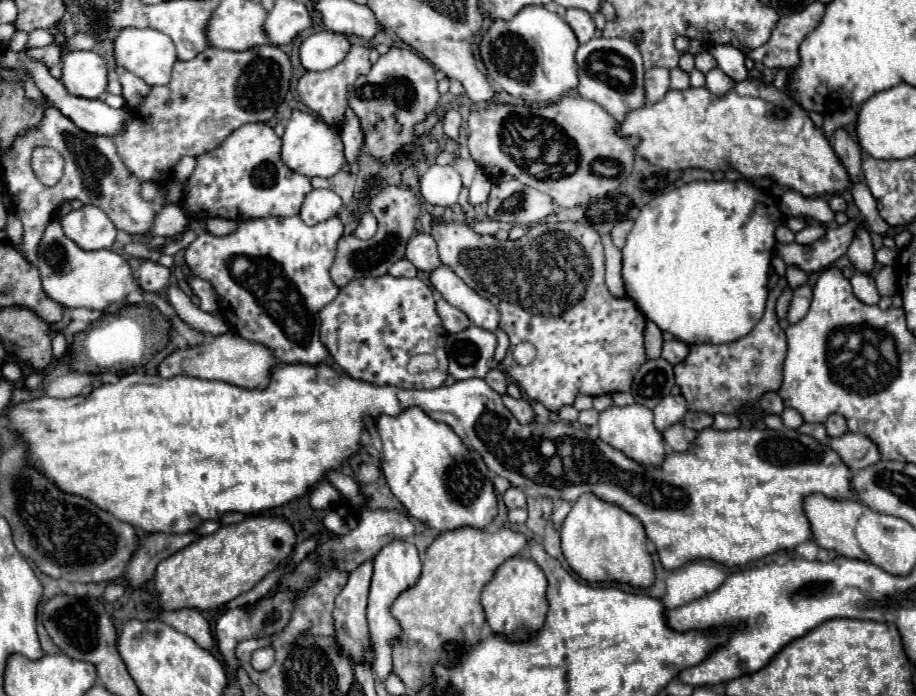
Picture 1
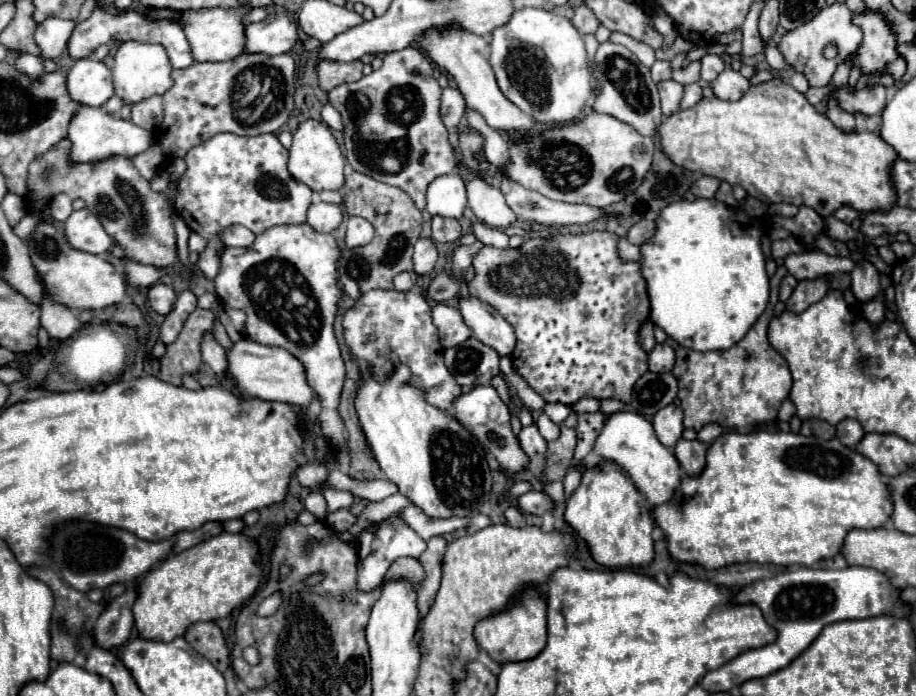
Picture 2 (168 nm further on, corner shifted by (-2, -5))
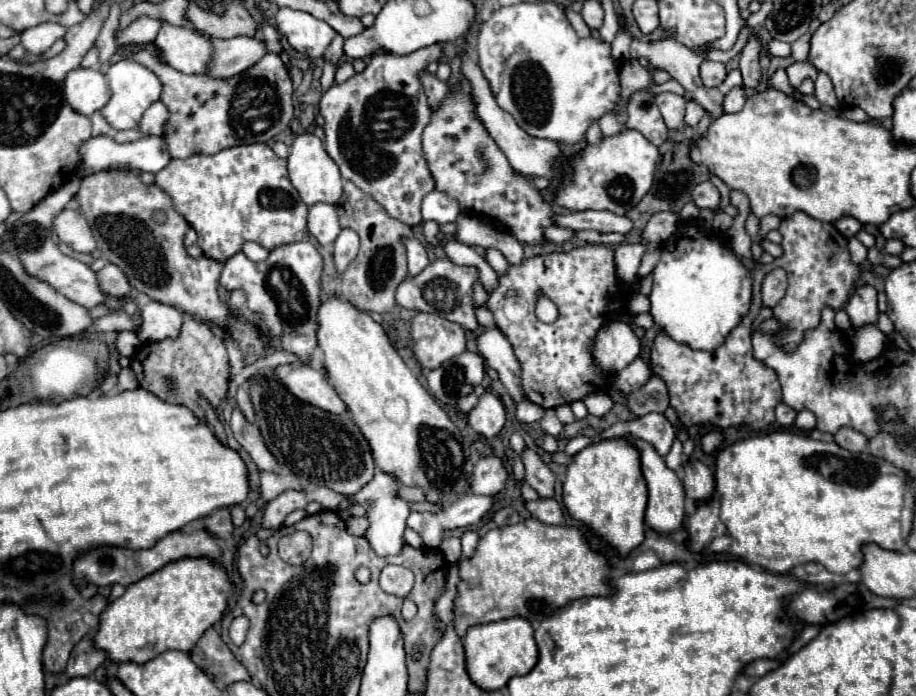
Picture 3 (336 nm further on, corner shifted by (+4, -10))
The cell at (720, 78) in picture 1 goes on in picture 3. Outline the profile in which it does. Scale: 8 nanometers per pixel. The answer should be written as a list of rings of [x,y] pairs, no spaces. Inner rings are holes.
[[[733,88],[729,94],[723,98],[723,110],[725,112],[739,112],[745,104],[745,92],[743,88]]]

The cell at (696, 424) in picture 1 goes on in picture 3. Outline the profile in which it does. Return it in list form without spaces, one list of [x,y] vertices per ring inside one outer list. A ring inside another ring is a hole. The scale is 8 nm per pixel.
[[[675,440],[669,454],[665,456],[665,464],[671,468],[671,470],[679,470],[683,466],[683,444],[681,440]]]

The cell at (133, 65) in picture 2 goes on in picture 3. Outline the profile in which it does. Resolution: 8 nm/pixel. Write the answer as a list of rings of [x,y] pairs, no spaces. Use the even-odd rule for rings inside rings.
[[[119,60],[119,62],[111,64],[111,68],[107,72],[107,80],[109,80],[109,88],[111,88],[111,100],[101,110],[101,114],[113,128],[119,128],[119,130],[137,128],[143,112],[153,102],[159,100],[161,90],[163,90],[161,80],[149,68],[137,64],[135,60]]]

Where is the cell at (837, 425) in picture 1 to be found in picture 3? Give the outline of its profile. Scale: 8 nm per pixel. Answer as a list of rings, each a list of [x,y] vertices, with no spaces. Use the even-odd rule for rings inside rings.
[[[841,428],[835,434],[835,442],[841,448],[851,450],[851,452],[863,452],[863,450],[867,450],[867,444],[869,444],[869,440],[861,432],[857,432],[853,428]]]

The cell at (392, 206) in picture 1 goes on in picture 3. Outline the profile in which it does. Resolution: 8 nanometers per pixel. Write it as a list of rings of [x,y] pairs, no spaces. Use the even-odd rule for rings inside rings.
[[[343,182],[343,196],[337,202],[337,214],[341,226],[355,230],[361,238],[361,248],[357,258],[347,266],[341,276],[341,296],[347,302],[353,302],[359,310],[365,312],[393,312],[395,308],[395,290],[407,278],[407,258],[403,238],[413,238],[413,230],[395,218],[389,218],[369,194],[357,190],[353,182]]]

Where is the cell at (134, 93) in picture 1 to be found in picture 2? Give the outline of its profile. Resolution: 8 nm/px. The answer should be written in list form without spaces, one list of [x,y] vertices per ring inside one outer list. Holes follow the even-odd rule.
[[[159,95],[149,97],[147,101],[141,101],[139,105],[133,105],[131,121],[143,129],[157,129],[163,121],[163,99]]]

